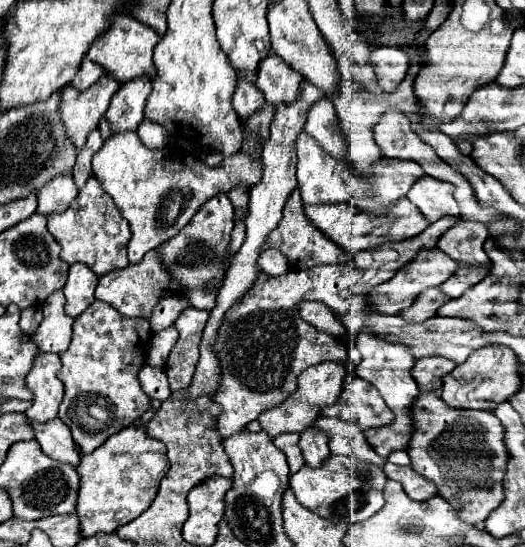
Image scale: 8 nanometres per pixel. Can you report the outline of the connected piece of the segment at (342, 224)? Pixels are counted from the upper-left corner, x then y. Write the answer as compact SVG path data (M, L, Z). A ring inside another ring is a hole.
M407 197L399 199L393 205L381 207L377 213L373 213L373 209L357 207L355 201L347 201L347 203L339 203L339 205L311 205L311 207L305 207L305 215L311 219L311 223L317 229L321 229L331 241L341 245L351 255L355 255L363 249L379 247L383 243L415 237L429 225L423 219L423 215L419 213L419 209Z

